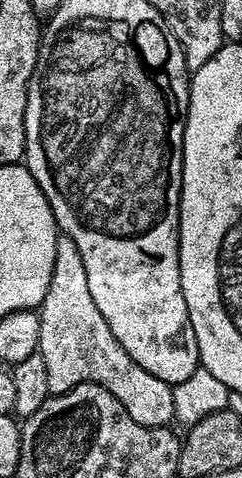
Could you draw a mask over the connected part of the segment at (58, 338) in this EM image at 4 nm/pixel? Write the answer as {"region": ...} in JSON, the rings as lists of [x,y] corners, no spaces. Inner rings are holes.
{"region":[[[59,233],[56,240],[56,260],[52,264],[52,280],[48,284],[46,298],[38,310],[40,320],[40,340],[38,353],[44,360],[44,368],[48,371],[48,388],[51,395],[63,394],[79,386],[81,382],[94,382],[103,386],[136,420],[136,424],[145,426],[170,426],[174,417],[174,391],[171,383],[152,376],[152,372],[144,372],[132,356],[124,348],[120,348],[120,340],[112,336],[112,328],[108,328],[108,320],[100,316],[100,308],[96,308],[96,300],[92,300],[92,292],[88,292],[88,272],[84,272],[84,260],[80,260],[80,248],[76,248],[76,240],[67,234]]]}

